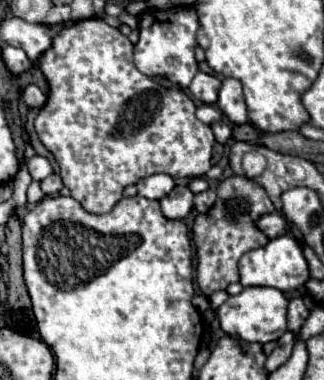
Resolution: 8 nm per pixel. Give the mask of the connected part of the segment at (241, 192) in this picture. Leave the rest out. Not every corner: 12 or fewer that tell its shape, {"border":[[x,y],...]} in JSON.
{"border":[[232,175],[192,227],[204,295],[236,283],[238,259],[270,239],[256,227],[274,205]]}

